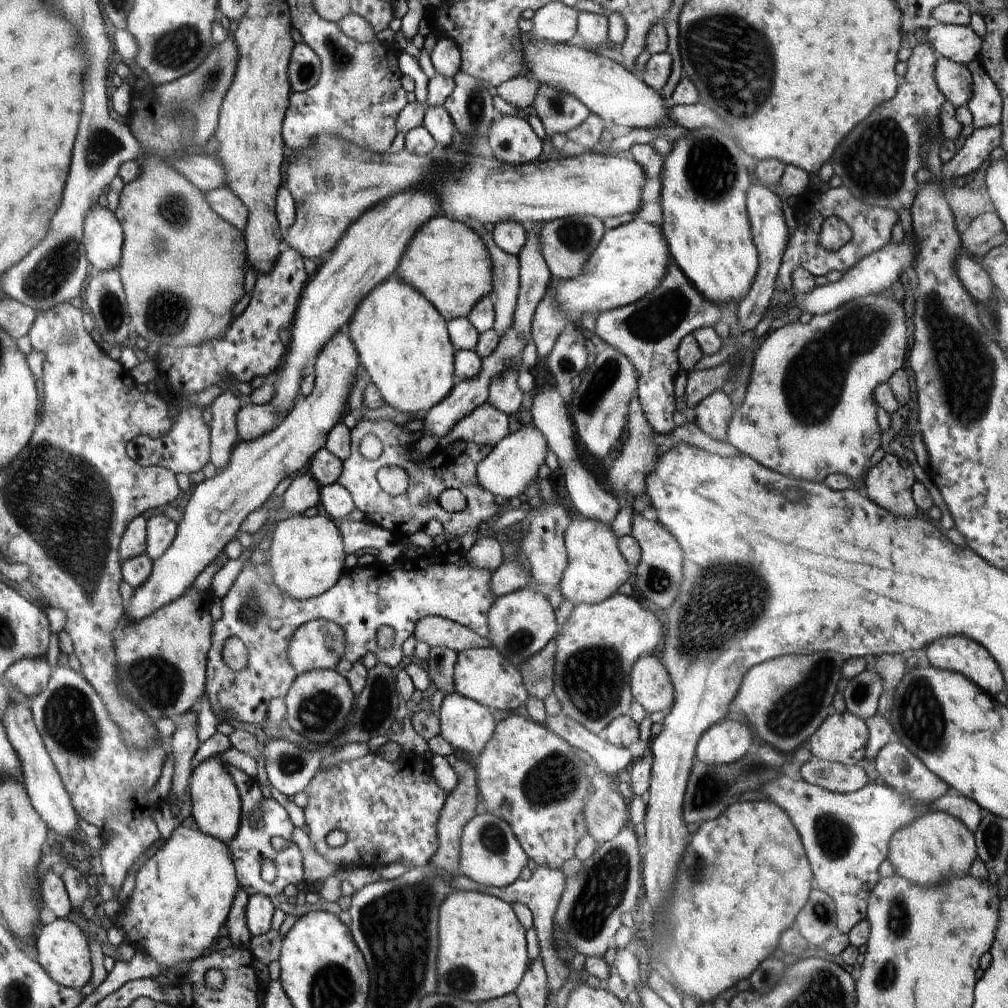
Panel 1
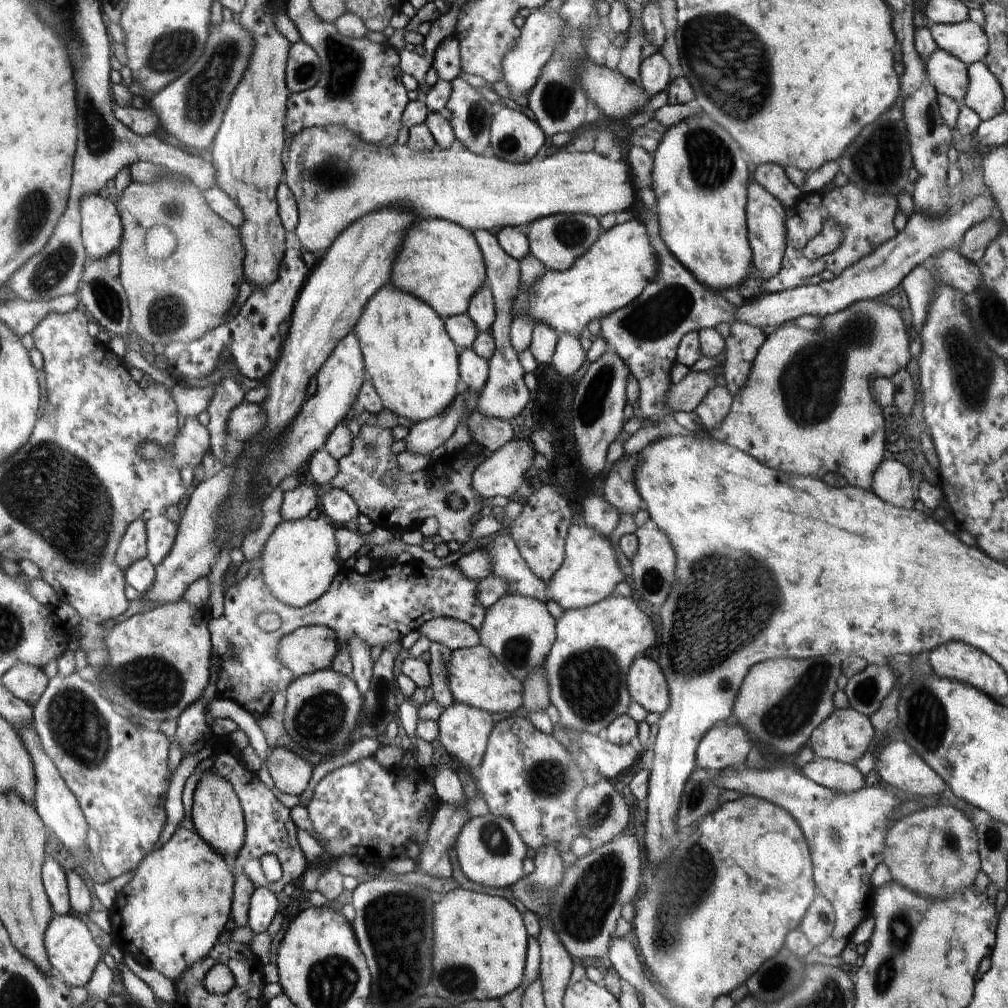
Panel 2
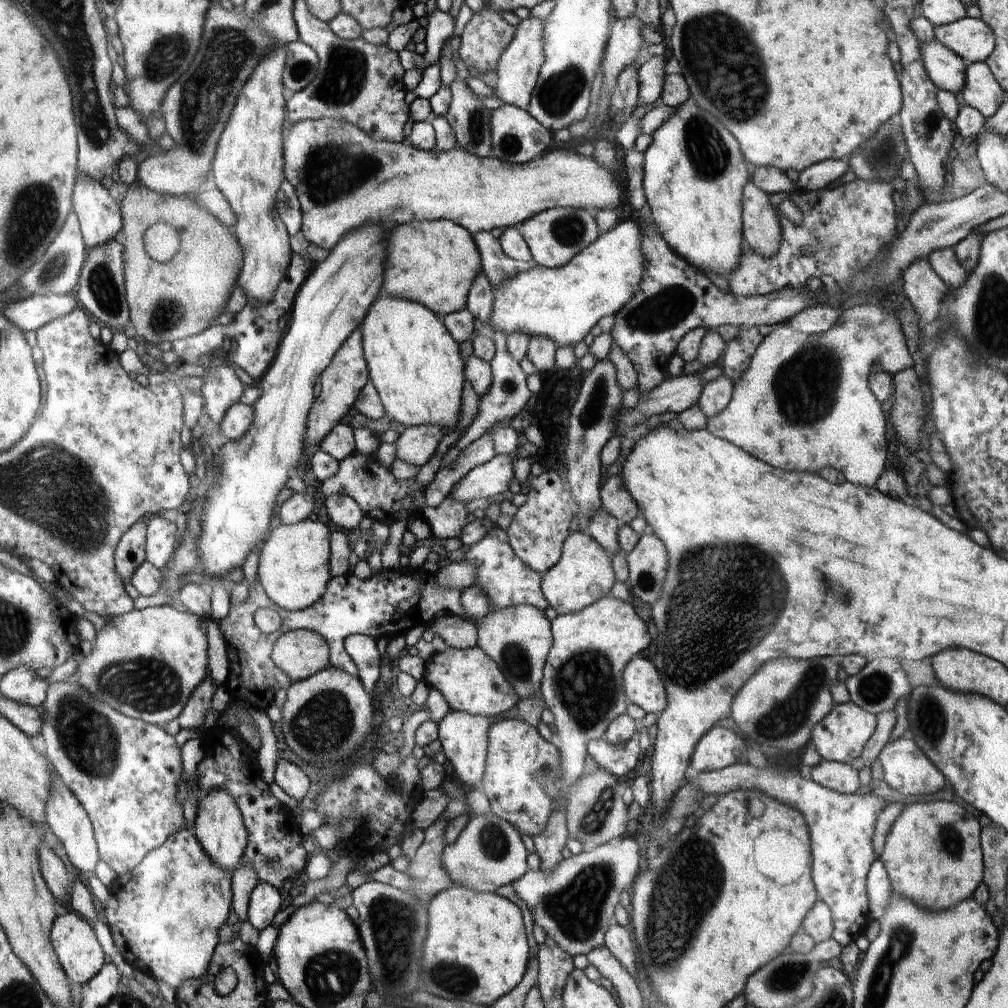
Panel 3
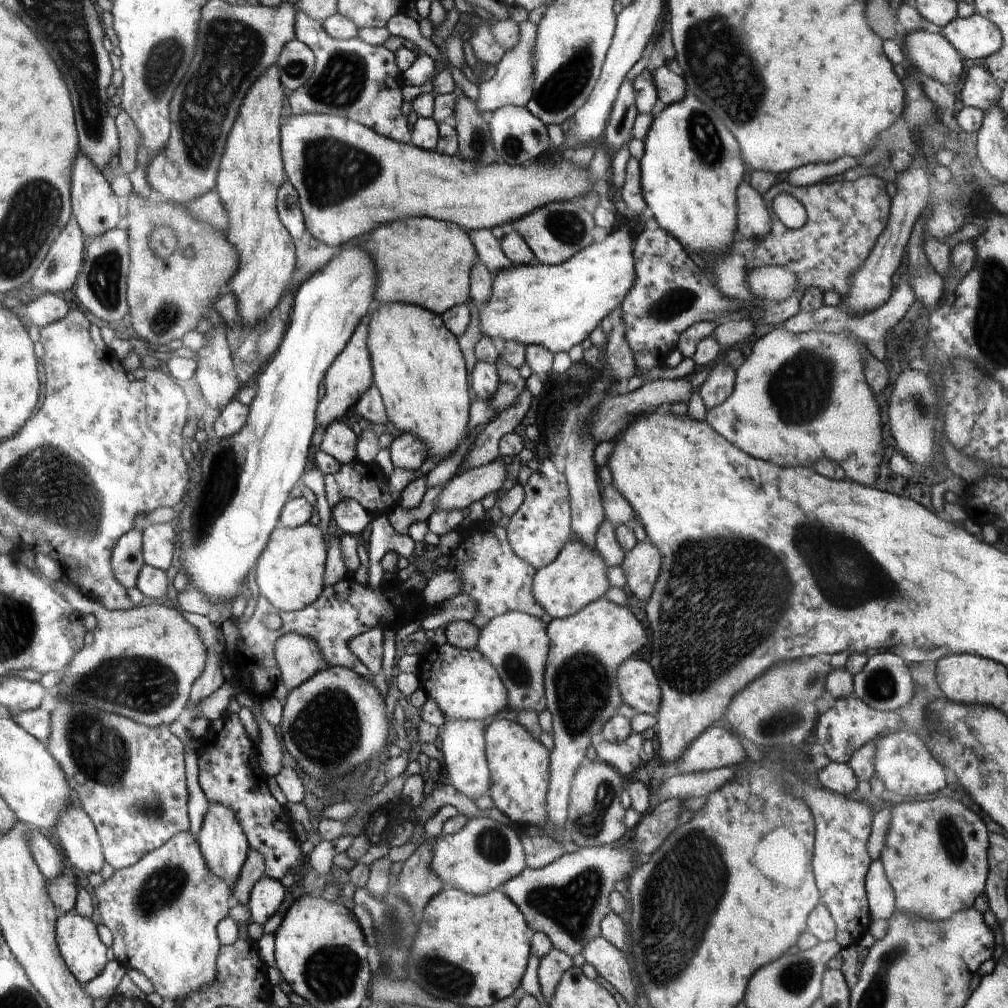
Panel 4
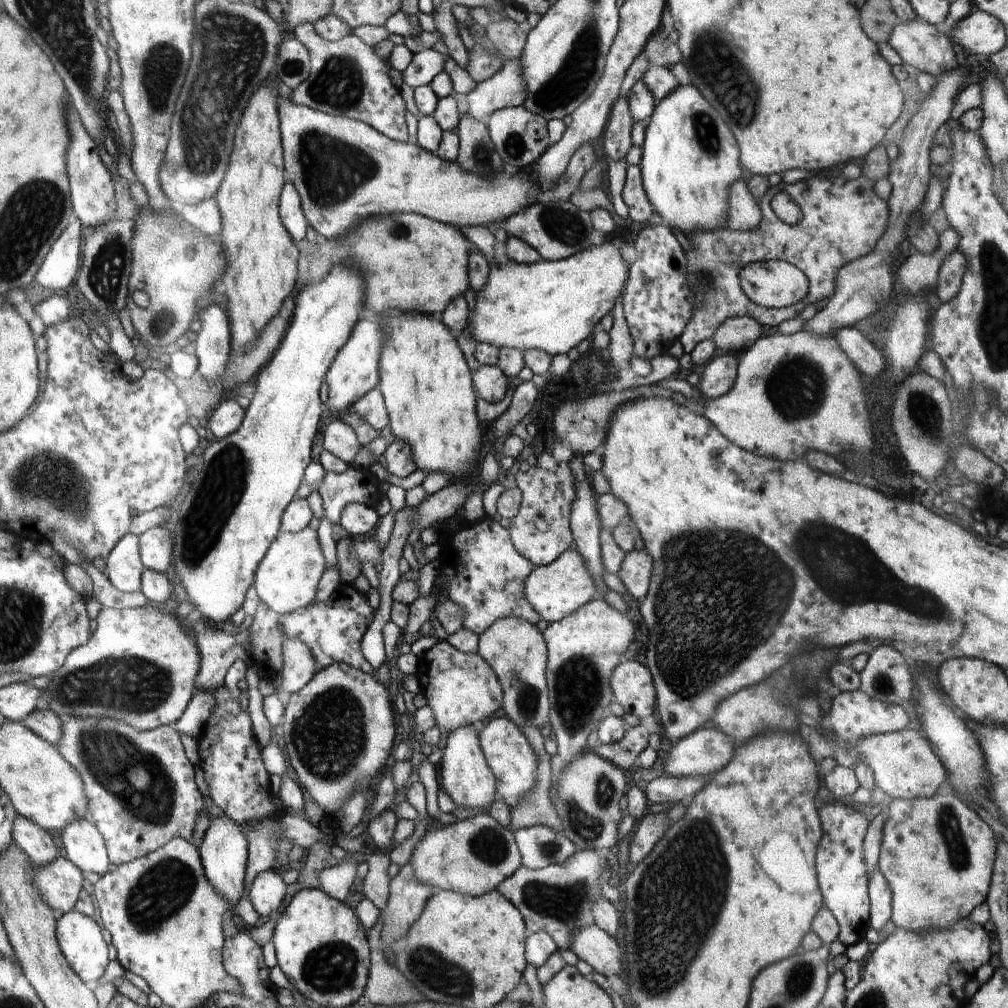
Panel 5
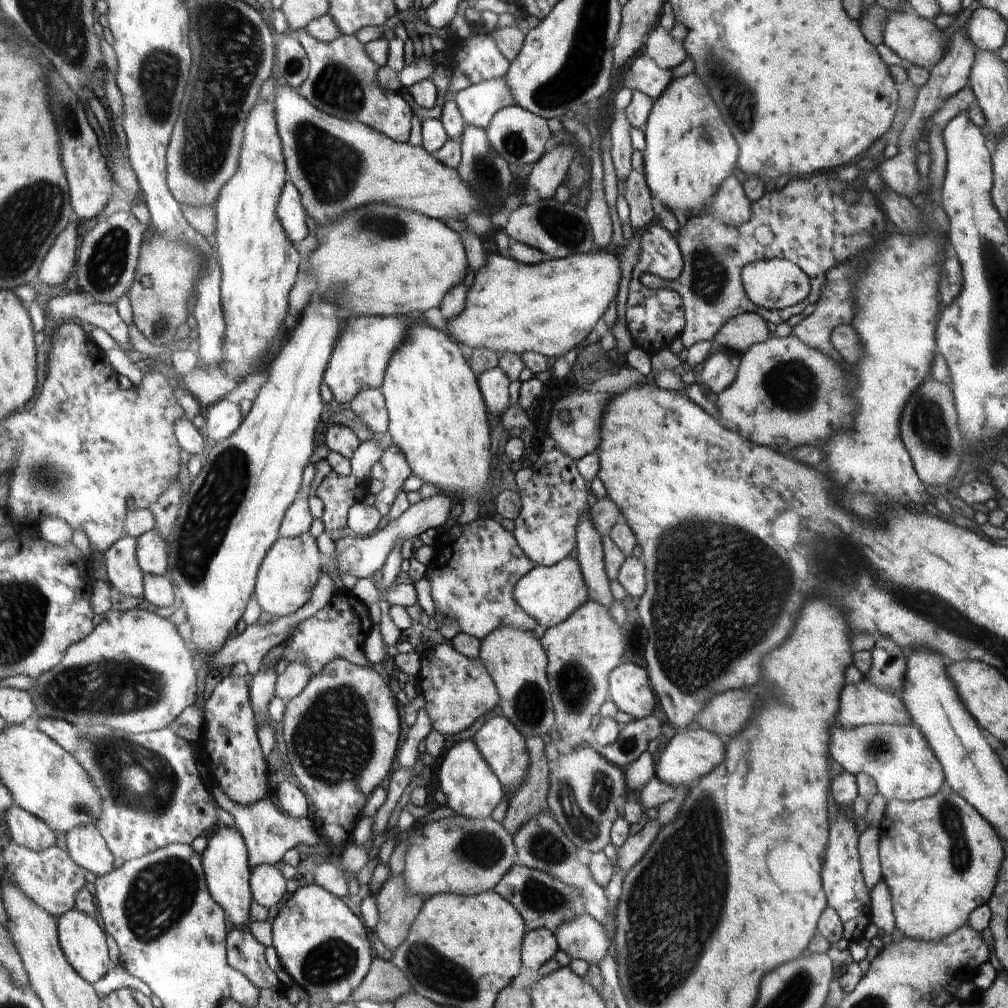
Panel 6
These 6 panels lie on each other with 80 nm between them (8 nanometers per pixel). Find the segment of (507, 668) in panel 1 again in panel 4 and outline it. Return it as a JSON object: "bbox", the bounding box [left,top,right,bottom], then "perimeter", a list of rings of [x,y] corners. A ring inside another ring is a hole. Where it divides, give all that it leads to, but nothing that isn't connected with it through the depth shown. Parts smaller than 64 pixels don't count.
{"bbox":[415,644,509,720],"perimeter":[[[450,644],[433,645],[418,660],[415,676],[427,697],[434,698],[448,720],[490,720],[509,705],[509,694],[500,674],[477,650],[462,650]]]}

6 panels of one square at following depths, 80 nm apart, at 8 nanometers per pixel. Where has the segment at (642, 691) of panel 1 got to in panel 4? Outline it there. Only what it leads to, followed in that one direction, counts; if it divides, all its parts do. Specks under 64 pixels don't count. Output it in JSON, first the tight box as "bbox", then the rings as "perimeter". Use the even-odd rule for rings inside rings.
{"bbox":[617,658,661,716],"perimeter":[[[634,658],[626,660],[617,669],[617,687],[622,703],[638,713],[656,716],[660,711],[661,686],[648,662]]]}

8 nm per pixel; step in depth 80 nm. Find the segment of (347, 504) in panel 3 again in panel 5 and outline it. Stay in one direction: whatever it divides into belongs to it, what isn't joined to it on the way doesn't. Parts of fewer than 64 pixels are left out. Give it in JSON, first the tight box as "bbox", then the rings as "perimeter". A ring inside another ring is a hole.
{"bbox":[340,503,381,538],"perimeter":[[[351,503],[341,513],[340,524],[351,538],[367,538],[375,534],[381,520],[373,504]]]}

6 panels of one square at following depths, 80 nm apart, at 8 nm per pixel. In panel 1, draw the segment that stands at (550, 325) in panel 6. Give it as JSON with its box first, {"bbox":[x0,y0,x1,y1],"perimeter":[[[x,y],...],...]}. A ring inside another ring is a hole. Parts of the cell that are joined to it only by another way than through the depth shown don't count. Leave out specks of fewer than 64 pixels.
{"bbox":[550,217,672,328],"perimeter":[[[635,217],[628,224],[610,229],[590,256],[583,274],[577,279],[554,280],[550,287],[555,290],[557,303],[567,314],[570,328],[574,317],[585,312],[609,311],[627,304],[636,303],[654,291],[666,279],[670,268],[668,256],[672,254],[662,228]]]}

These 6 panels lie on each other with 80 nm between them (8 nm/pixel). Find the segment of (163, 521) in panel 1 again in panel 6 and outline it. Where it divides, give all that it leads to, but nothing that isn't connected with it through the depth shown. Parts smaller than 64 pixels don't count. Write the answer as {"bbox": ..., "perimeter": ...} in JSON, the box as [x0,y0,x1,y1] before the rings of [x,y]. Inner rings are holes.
{"bbox":[136,529,170,574],"perimeter":[[[156,529],[137,536],[136,558],[144,574],[168,574],[170,570],[167,553],[168,538],[164,538]]]}

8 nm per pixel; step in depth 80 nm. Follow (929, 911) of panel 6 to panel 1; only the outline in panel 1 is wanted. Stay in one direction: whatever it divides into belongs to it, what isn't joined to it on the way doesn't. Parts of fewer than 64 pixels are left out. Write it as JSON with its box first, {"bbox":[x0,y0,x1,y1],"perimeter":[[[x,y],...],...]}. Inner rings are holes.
{"bbox":[888,811,976,885],"perimeter":[[[944,811],[922,815],[907,827],[898,829],[889,842],[888,859],[894,865],[895,873],[921,885],[933,885],[946,877],[961,877],[968,874],[976,857],[975,834],[960,819]]]}

